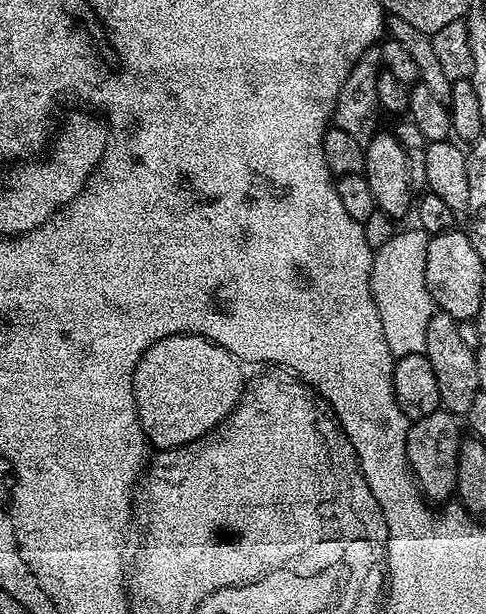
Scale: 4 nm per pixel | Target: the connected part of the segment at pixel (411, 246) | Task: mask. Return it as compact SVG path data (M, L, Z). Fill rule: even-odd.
M387 212L368 214L363 223L364 238L375 249L370 271L370 293L380 314L380 326L384 326L384 342L394 357L423 354L428 322L432 320L436 305L426 285L428 242L431 236L423 228L411 226L394 236L394 224Z

